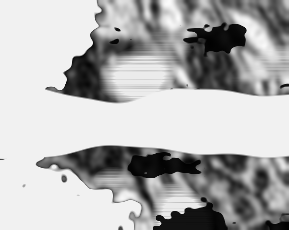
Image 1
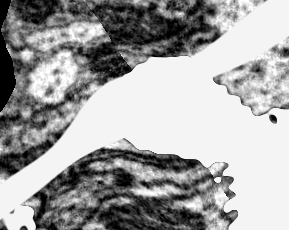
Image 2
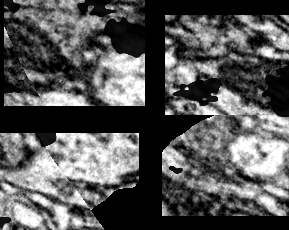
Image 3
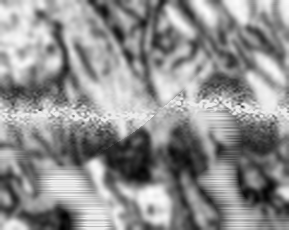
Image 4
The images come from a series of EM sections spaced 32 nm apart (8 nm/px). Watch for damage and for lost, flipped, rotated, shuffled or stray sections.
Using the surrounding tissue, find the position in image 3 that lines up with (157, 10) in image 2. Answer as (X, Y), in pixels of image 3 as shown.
(63, 46)

